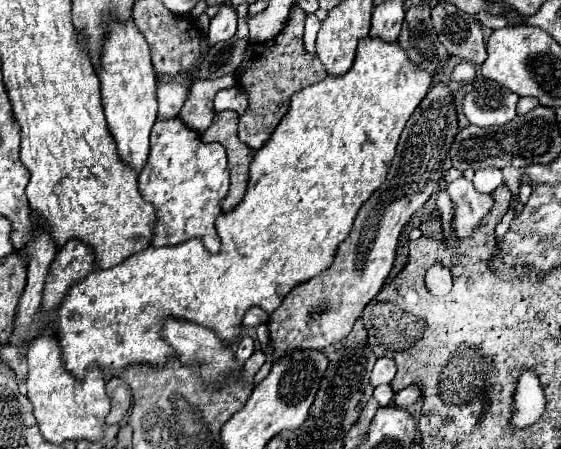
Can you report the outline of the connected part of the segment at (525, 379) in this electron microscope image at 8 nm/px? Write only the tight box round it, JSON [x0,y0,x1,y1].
[511,370,545,428]

